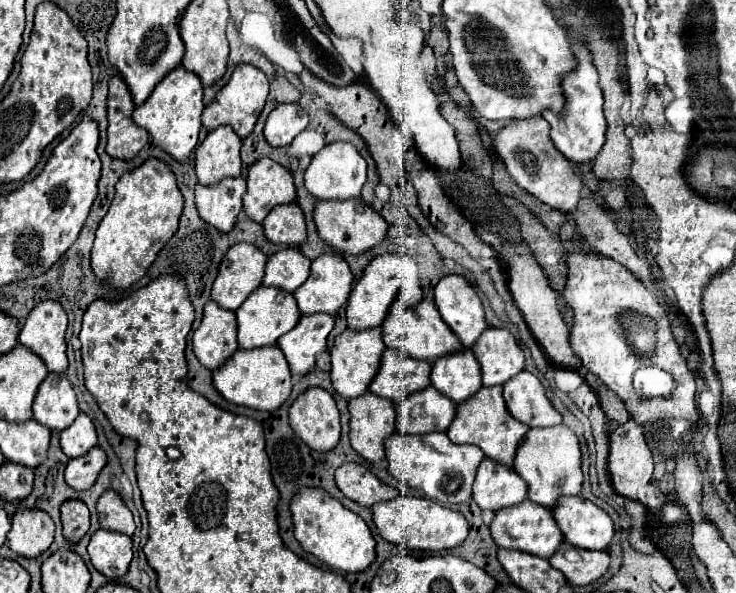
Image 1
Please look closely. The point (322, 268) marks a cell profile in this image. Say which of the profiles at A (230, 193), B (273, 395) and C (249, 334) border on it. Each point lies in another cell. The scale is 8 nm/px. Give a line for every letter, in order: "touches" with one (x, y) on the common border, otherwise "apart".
A: apart
B: apart
C: touches (297, 304)

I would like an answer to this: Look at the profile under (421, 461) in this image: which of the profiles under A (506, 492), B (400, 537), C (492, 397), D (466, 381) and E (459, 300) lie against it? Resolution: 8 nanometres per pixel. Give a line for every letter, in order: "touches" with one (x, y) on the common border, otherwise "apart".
A: touches (475, 478)
B: touches (438, 501)
C: touches (465, 444)
D: apart
E: apart

